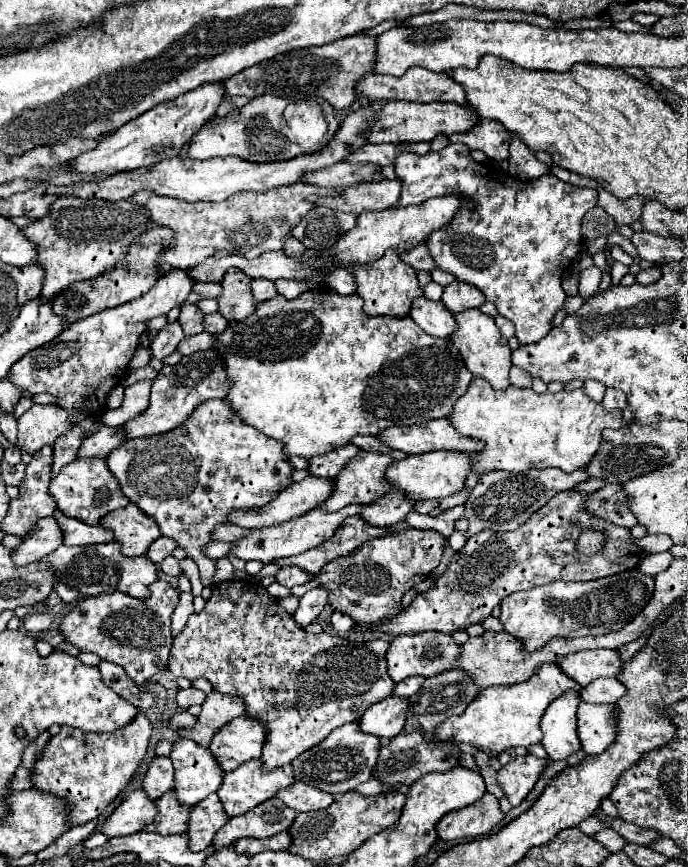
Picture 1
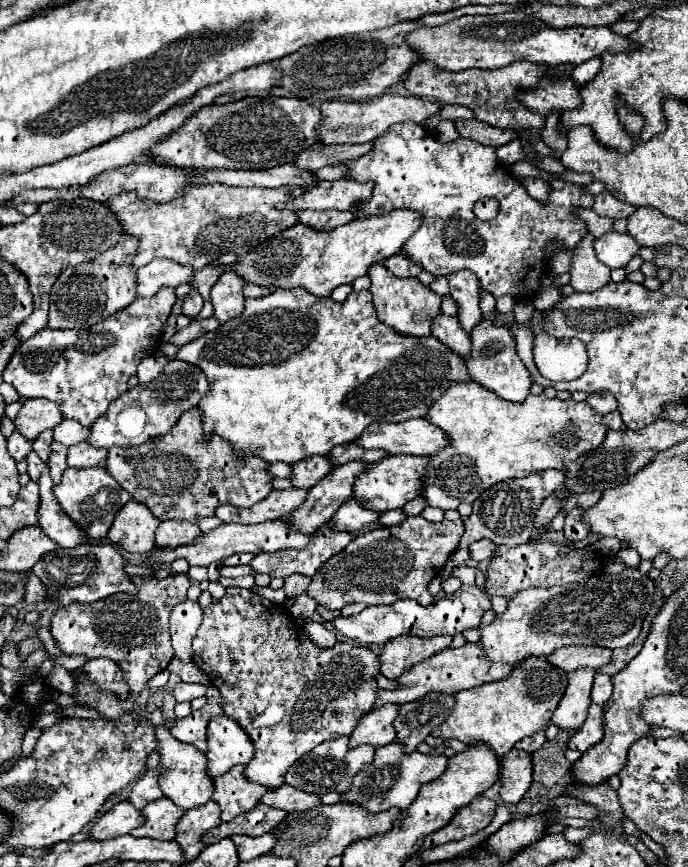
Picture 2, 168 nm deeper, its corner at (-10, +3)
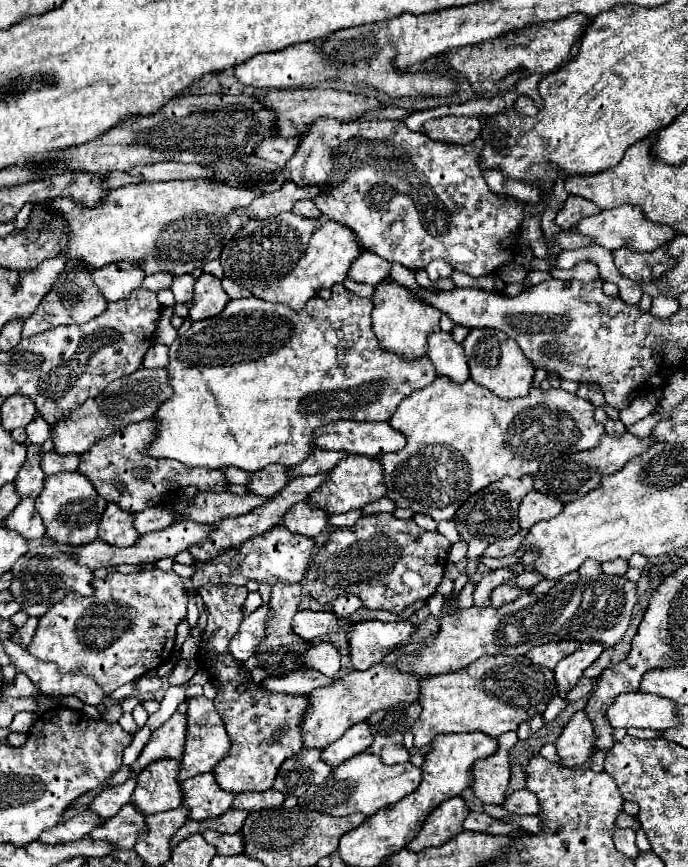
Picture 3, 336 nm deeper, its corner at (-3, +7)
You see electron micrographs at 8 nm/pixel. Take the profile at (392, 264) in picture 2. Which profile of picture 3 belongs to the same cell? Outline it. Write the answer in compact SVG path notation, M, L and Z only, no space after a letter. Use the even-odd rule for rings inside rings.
M363 252L349 268L349 278L357 282L367 282L367 284L379 284L385 280L391 272L391 264L387 260L381 260L381 256L373 256L373 252Z

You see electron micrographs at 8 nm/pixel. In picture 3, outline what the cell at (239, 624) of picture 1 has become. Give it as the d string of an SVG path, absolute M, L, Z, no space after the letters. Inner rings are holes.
M205 584L203 588L199 588L199 594L209 608L209 618L205 630L201 632L197 662L211 676L211 682L217 684L217 696L213 704L233 744L229 756L215 766L213 774L217 776L217 784L221 784L221 788L229 792L269 790L273 788L275 776L283 760L287 760L303 748L303 722L309 710L309 694L267 692L261 682L251 680L243 662L235 660L229 654L229 640L239 632L239 626L245 618L245 586ZM239 686L245 686L245 690L237 690Z

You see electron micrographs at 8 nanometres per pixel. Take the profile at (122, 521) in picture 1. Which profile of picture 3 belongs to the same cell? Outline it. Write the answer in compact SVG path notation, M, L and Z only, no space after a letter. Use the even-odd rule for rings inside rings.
M107 504L99 524L99 538L119 548L133 546L139 540L139 532L133 526L133 518L135 514L125 512L119 504Z

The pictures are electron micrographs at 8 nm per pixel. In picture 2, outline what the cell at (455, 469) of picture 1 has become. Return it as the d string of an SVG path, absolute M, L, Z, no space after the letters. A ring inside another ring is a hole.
M386 456L384 460L370 464L368 472L362 472L360 476L356 476L352 498L360 500L364 508L372 508L376 512L402 508L412 498L420 496L426 464L428 464L426 456Z

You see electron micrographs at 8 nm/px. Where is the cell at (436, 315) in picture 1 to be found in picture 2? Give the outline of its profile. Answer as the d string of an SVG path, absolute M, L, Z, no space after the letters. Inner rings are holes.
M440 314L432 322L432 336L442 340L452 352L456 352L462 358L468 358L470 352L470 336L462 330L458 318L450 318L446 314Z

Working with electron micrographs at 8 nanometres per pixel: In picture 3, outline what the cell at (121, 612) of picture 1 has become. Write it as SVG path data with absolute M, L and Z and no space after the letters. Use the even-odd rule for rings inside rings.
M157 568L131 574L109 572L103 580L93 580L93 588L95 592L89 598L71 592L71 596L65 596L49 608L49 612L39 618L29 652L39 660L55 662L61 672L85 672L87 676L93 676L105 692L113 692L129 680L139 678L169 660L175 648L175 628L187 614L187 590L183 580L173 570L163 572Z

